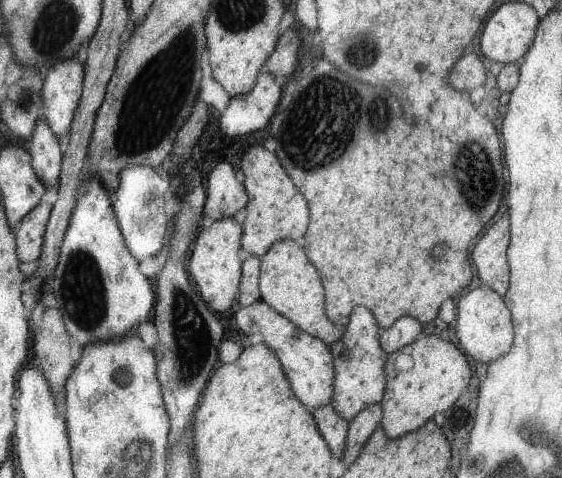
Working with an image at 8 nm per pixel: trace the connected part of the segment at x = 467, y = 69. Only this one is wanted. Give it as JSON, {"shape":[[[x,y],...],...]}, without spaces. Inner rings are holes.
{"shape":[[[466,54],[456,62],[456,66],[450,72],[450,84],[456,90],[469,93],[478,86],[484,86],[486,82],[486,69],[482,60],[476,54]]]}

